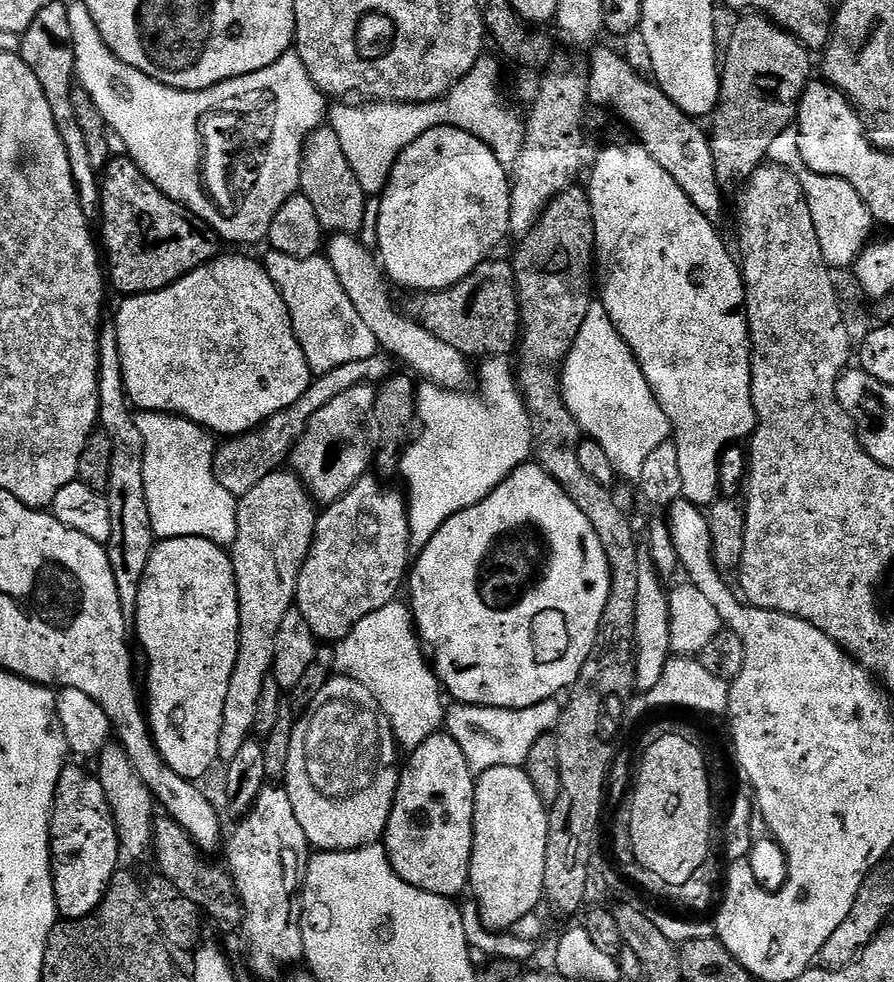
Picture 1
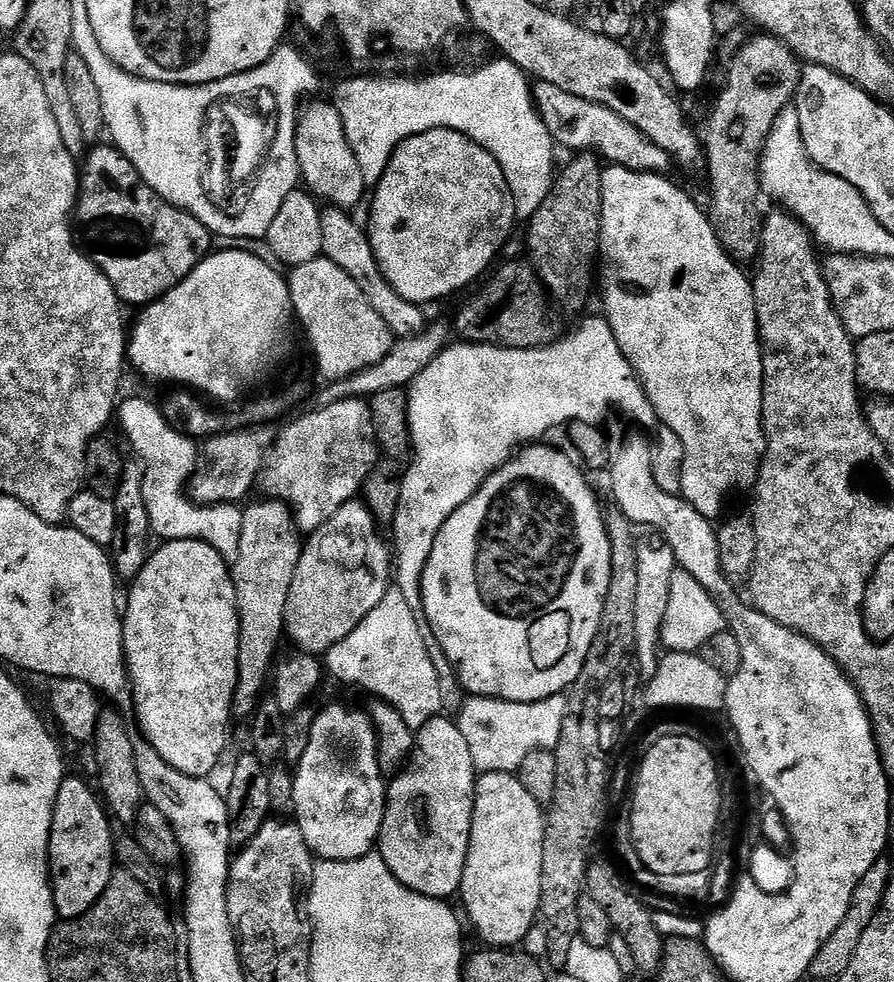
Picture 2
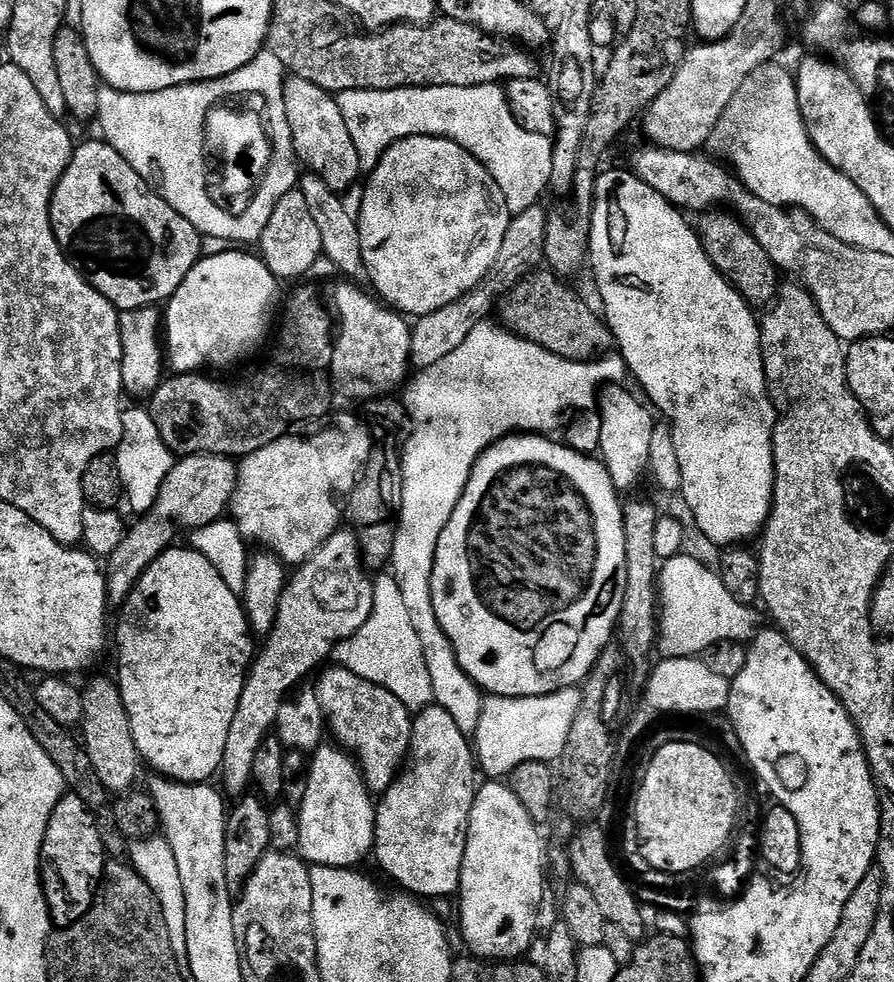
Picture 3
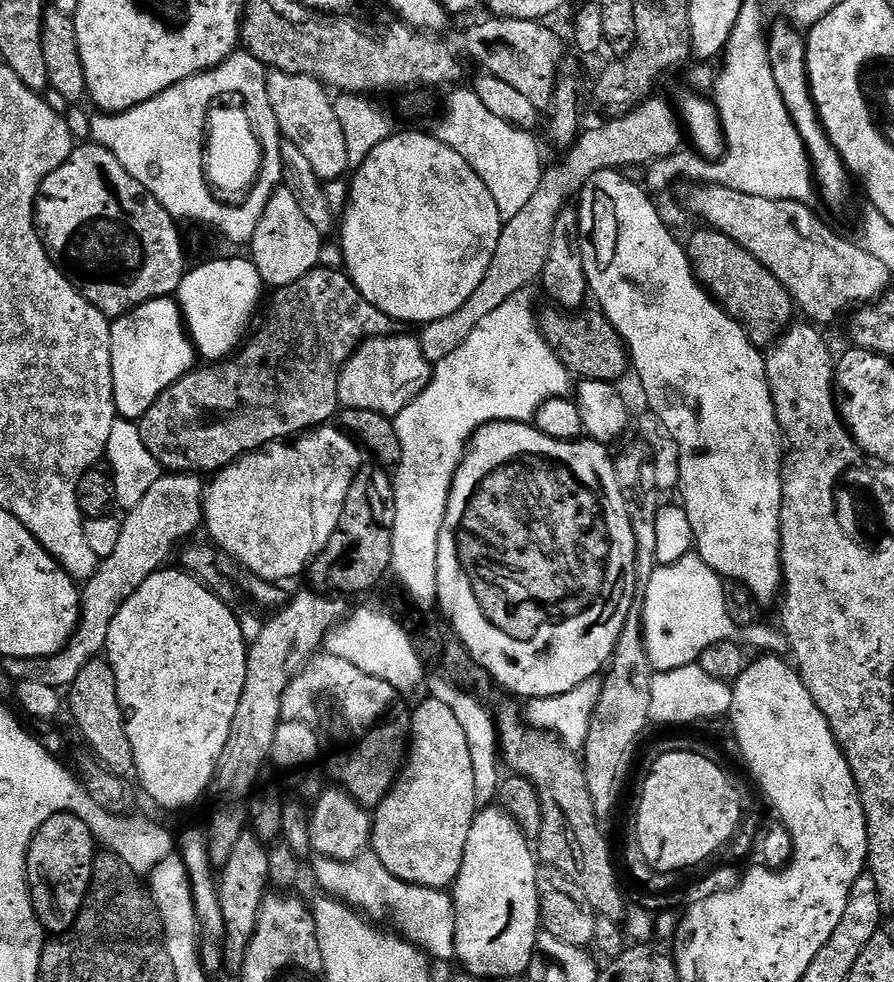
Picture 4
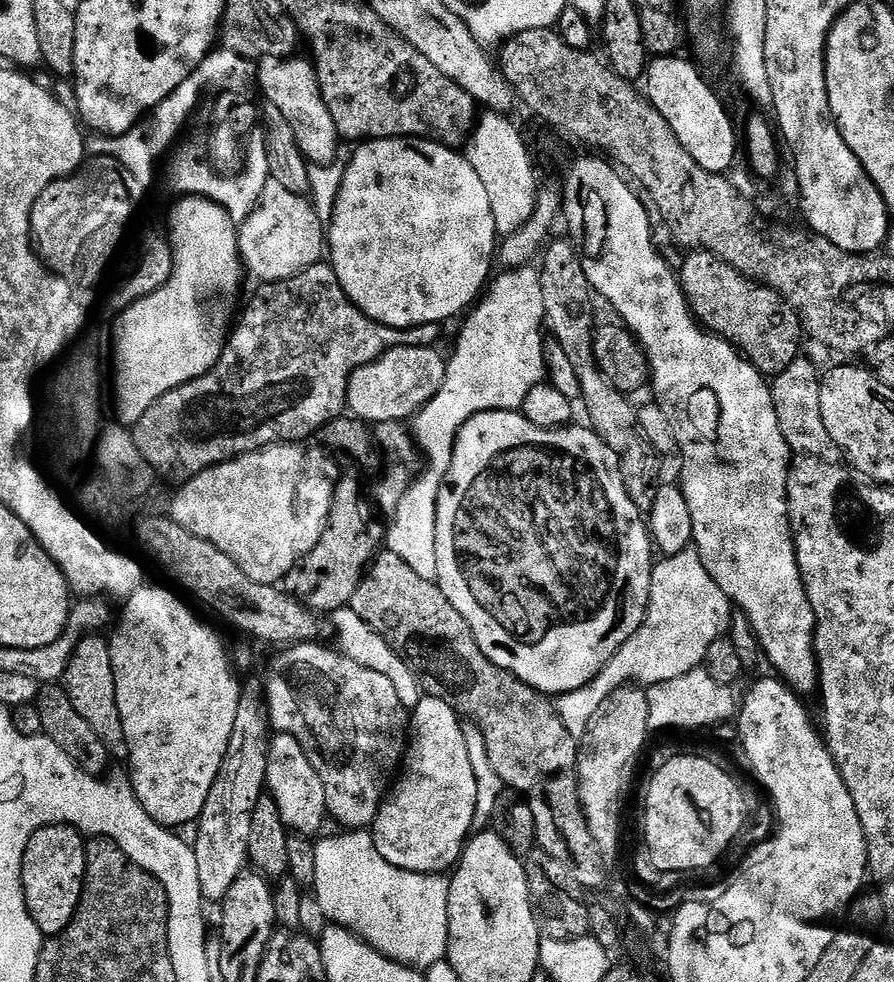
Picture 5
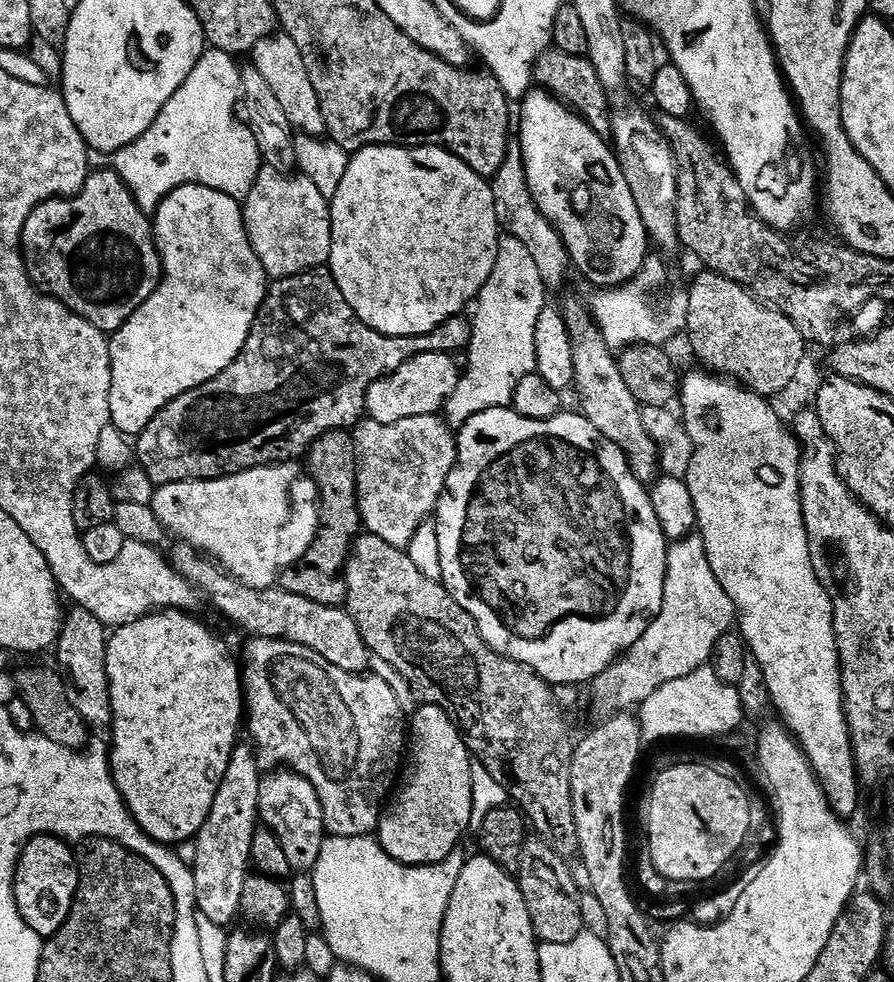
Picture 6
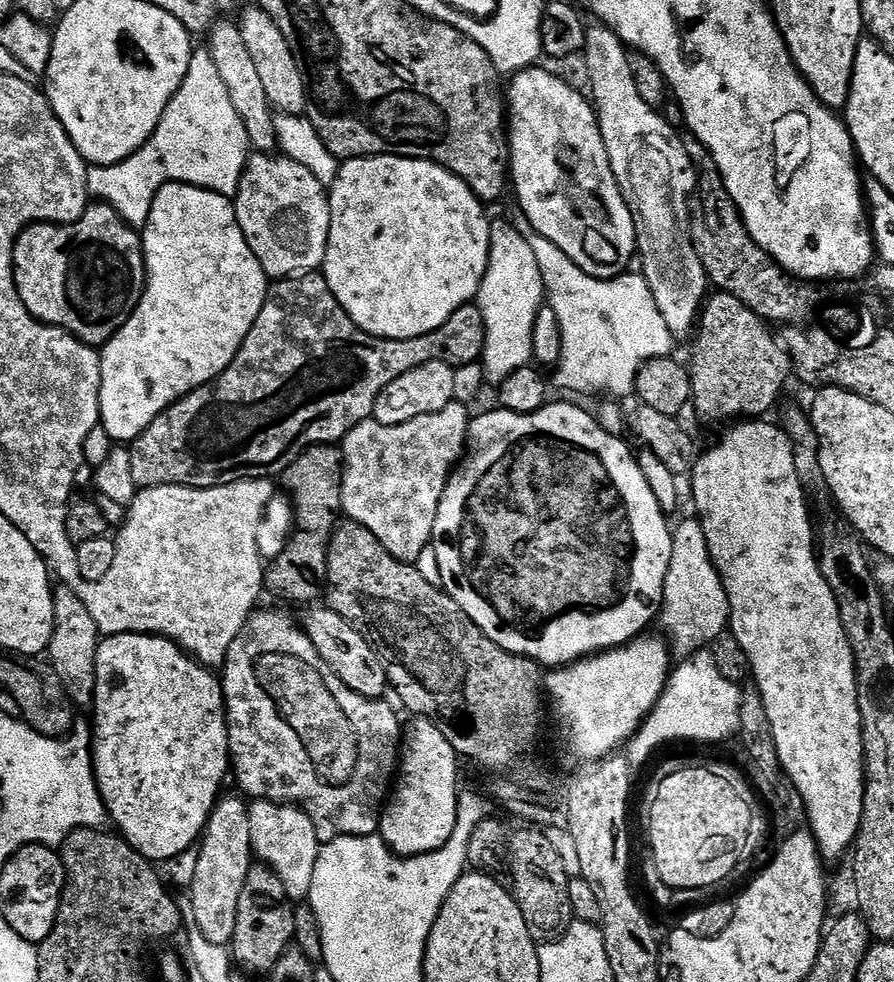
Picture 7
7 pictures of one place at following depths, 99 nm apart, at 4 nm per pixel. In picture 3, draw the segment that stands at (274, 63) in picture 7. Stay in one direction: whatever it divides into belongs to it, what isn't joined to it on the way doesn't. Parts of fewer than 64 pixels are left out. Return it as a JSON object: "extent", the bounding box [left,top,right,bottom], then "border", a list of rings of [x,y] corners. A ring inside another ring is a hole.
{"extent":[282,75,362,190],"border":[[[289,75],[284,81],[284,103],[282,115],[290,122],[292,145],[305,169],[311,170],[326,182],[326,186],[343,190],[356,180],[362,171],[360,155],[346,130],[346,122],[338,110],[335,99],[323,88],[306,82],[306,78]]]}

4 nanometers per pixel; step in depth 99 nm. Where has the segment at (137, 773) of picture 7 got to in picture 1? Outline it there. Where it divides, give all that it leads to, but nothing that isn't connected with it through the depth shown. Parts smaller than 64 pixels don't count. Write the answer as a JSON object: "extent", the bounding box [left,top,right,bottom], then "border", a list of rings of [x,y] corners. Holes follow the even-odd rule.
{"extent":[134,537,240,782],"border":[[[204,537],[161,539],[152,549],[142,586],[138,590],[134,623],[135,639],[136,636],[140,639],[148,655],[146,715],[152,728],[152,741],[174,774],[200,782],[220,760],[218,738],[222,734],[226,690],[230,690],[230,674],[234,674],[238,658],[240,615],[231,555]]]}

